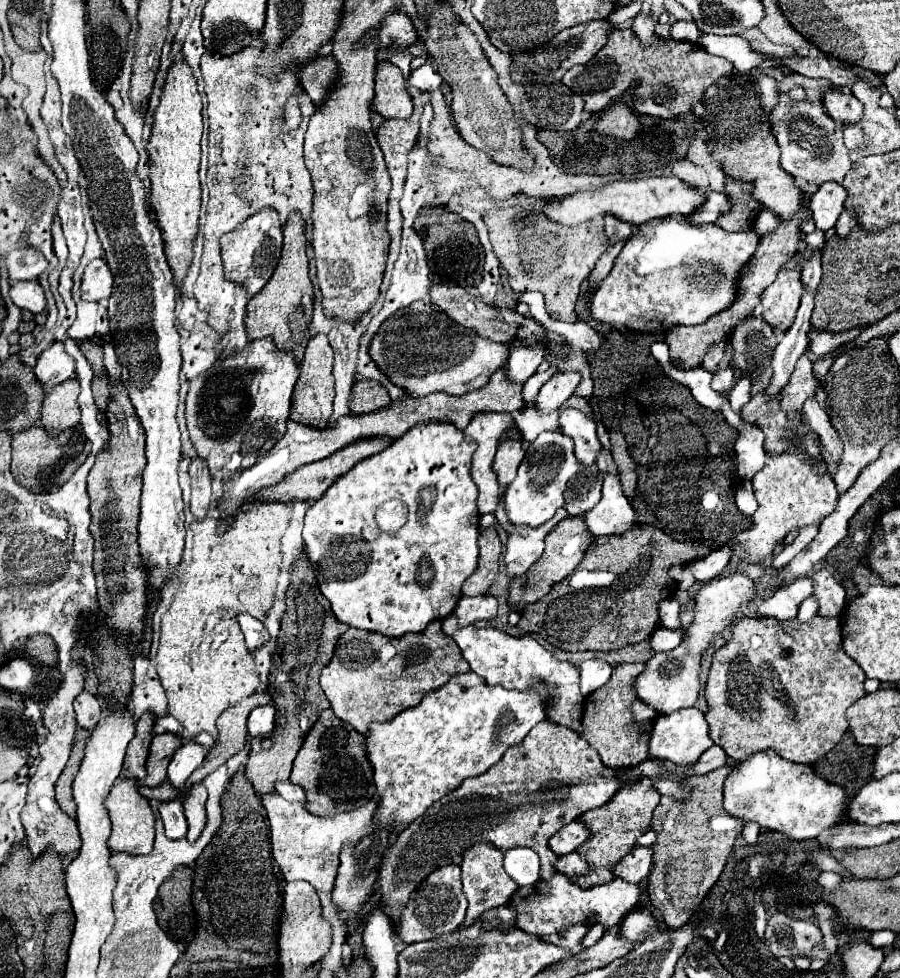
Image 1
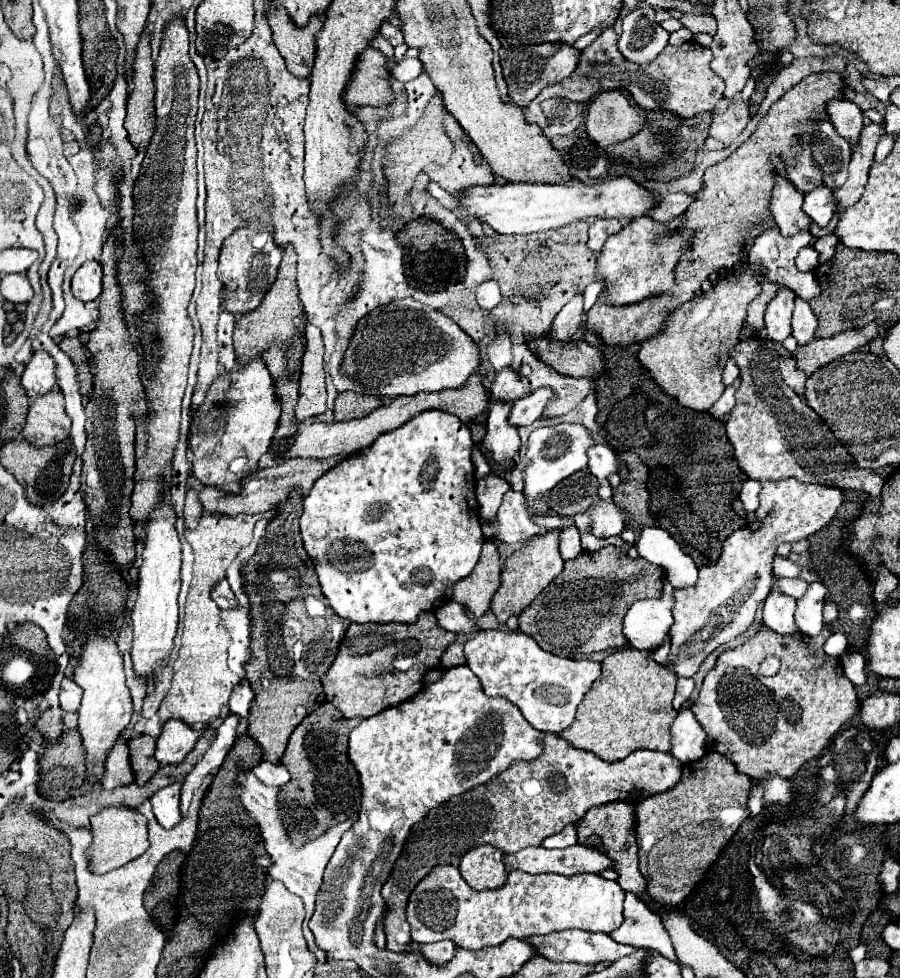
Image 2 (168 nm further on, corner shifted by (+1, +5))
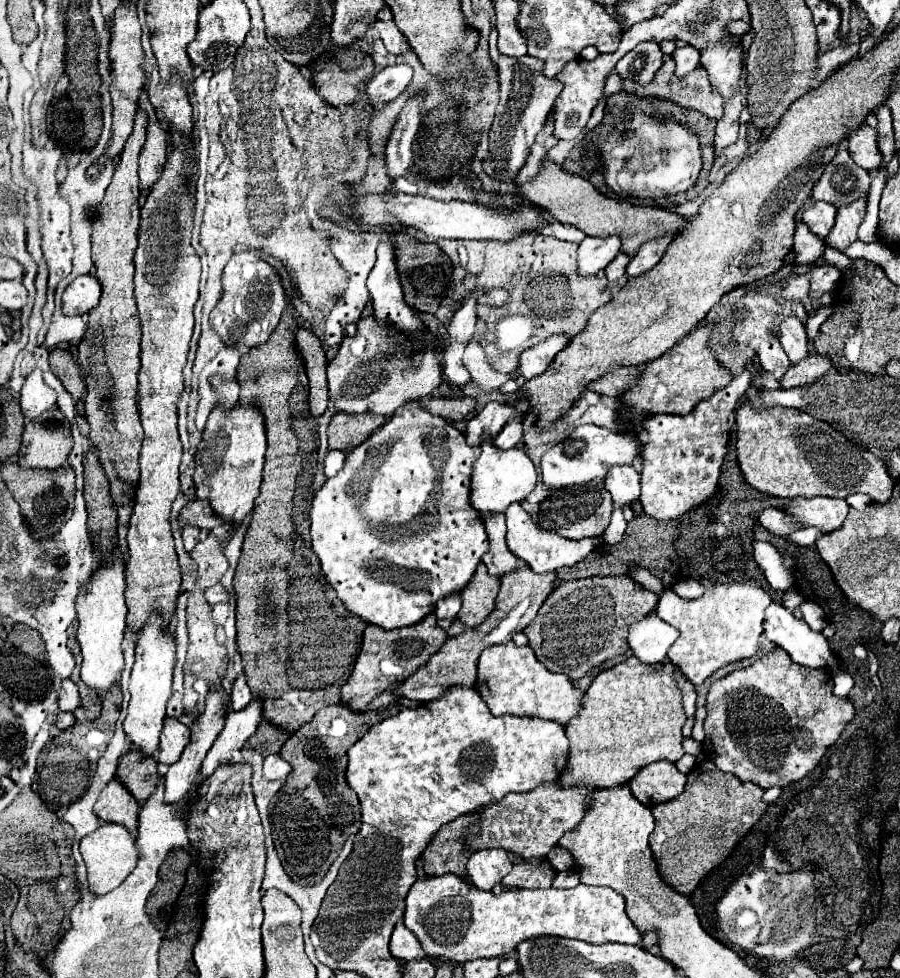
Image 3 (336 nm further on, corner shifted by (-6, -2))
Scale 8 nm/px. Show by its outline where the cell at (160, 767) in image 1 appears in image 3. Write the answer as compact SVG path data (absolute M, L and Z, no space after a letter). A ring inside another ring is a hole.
M137 750L127 752L119 760L117 776L129 788L137 802L145 802L161 782L157 760L153 756L141 756L141 752Z

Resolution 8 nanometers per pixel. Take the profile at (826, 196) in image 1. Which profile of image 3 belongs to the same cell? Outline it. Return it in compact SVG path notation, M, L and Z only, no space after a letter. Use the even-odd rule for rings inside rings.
M815 202L811 208L803 212L803 222L809 226L809 230L821 238L829 234L829 230L835 224L837 208L827 202Z

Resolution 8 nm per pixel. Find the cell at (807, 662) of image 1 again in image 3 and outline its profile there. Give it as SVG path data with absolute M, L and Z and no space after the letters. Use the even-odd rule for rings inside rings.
M777 646L753 662L753 666L733 670L725 678L715 680L709 688L705 708L703 754L713 760L719 770L731 772L743 782L753 782L761 788L785 788L807 776L855 716L855 708L849 698L833 694L833 678L825 668L801 668L801 664L793 664L789 654ZM747 706L751 706L751 714L747 714Z

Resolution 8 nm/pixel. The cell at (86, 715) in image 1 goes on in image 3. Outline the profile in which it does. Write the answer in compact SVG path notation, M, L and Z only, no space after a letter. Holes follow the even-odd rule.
M65 680L59 692L59 710L63 712L75 712L75 708L79 706L79 690L71 680Z

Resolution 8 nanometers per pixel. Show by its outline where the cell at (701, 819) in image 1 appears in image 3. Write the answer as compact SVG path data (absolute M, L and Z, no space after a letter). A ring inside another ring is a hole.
M711 760L697 762L687 774L685 790L675 800L653 806L655 830L649 846L665 884L683 896L691 896L697 884L731 854L735 844L763 816L767 804L761 796L763 790L757 784L721 772Z

